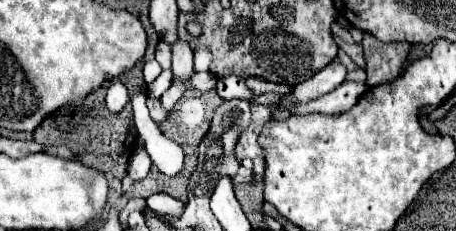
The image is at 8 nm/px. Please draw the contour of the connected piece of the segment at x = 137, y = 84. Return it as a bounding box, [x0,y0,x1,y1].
[115,67,147,97]

